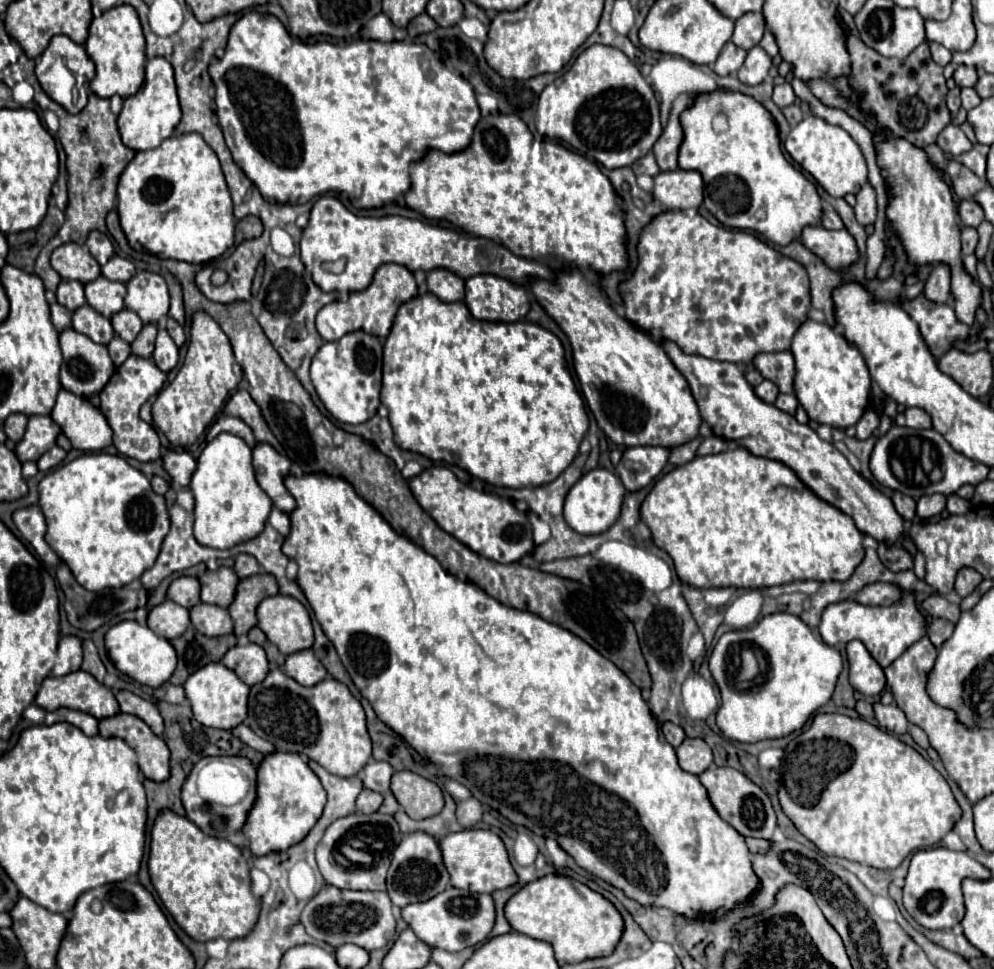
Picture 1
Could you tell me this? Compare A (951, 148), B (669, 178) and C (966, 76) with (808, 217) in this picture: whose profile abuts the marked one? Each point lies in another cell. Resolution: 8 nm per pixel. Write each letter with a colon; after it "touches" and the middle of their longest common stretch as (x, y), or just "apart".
A: apart
B: touches (702, 181)
C: apart

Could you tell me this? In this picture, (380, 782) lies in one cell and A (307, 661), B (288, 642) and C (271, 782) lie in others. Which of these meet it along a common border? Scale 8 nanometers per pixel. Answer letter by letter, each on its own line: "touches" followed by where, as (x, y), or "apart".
A: apart
B: apart
C: apart

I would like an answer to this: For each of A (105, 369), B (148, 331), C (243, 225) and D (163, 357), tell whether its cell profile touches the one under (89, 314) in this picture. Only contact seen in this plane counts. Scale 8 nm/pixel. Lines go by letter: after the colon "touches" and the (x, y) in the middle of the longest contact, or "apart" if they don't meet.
A: touches (88, 336)
B: apart
C: apart
D: apart

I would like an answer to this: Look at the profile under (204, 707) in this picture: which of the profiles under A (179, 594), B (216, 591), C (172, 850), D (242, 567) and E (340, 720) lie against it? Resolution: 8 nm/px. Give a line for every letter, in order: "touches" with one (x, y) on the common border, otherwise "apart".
A: apart
B: apart
C: apart
D: apart
E: touches (247, 704)

